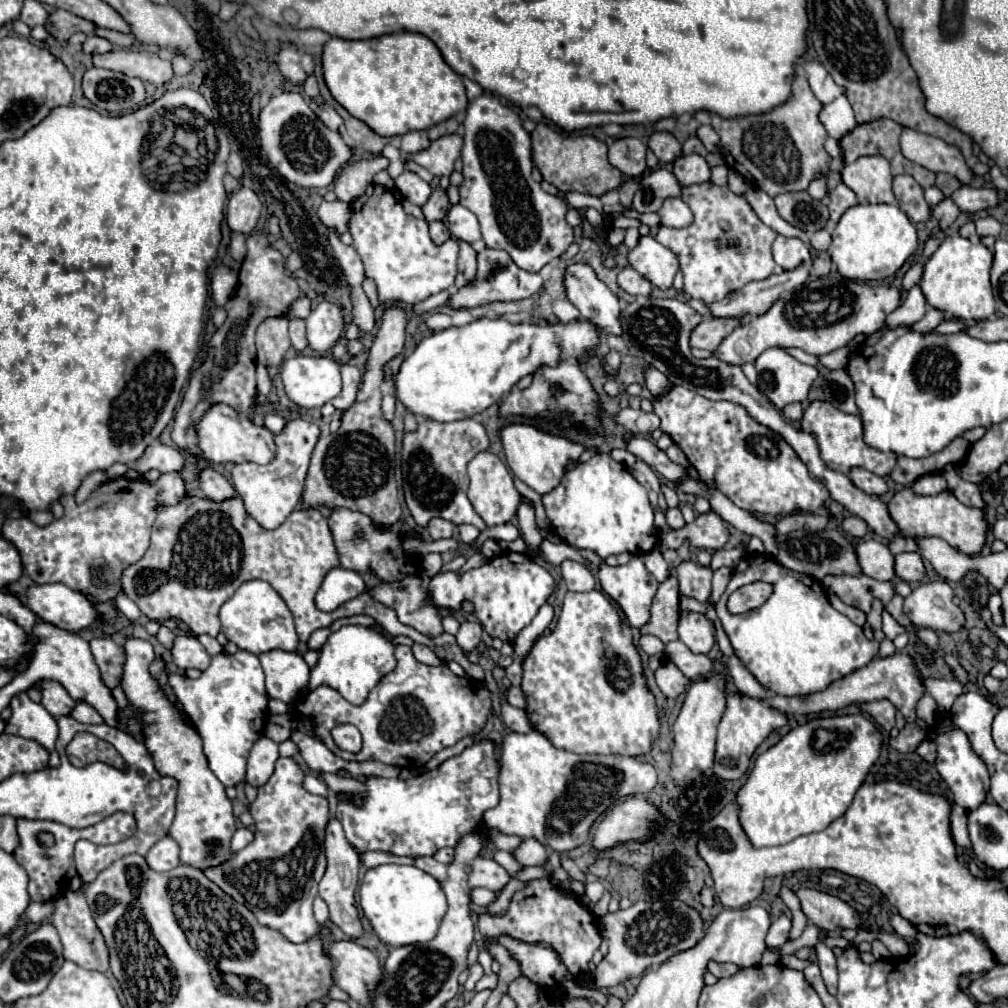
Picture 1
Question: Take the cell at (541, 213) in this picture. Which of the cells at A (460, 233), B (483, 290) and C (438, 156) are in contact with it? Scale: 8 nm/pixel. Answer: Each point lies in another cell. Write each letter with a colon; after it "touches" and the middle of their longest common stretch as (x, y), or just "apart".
A: touches (475, 217)
B: touches (510, 257)
C: touches (462, 147)

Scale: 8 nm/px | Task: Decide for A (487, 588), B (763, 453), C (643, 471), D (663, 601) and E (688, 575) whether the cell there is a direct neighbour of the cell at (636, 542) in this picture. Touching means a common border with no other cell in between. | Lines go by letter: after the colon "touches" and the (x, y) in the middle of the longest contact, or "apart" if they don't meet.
A: apart
B: apart
C: touches (643, 487)
D: apart
E: apart

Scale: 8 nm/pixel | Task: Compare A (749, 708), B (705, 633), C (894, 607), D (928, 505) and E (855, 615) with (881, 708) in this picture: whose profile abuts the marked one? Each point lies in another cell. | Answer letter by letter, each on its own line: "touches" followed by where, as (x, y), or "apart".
A: apart
B: apart
C: apart
D: apart
E: apart

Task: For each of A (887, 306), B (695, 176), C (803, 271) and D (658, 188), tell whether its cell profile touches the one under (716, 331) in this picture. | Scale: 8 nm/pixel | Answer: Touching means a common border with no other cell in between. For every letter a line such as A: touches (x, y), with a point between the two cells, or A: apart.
A: touches (727, 336)
B: apart
C: touches (727, 317)
D: apart

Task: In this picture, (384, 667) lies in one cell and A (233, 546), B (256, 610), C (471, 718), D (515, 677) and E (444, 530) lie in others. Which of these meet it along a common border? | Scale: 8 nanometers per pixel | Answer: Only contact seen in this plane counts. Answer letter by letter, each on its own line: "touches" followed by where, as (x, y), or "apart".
A: touches (382, 632)
B: apart
C: touches (342, 695)
D: apart
E: apart

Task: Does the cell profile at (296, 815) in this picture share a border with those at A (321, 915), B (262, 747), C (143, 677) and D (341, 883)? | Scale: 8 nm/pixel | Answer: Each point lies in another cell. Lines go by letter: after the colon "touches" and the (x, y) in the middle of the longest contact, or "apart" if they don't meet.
A: touches (312, 912)
B: touches (270, 775)
C: touches (219, 864)
D: touches (324, 854)

